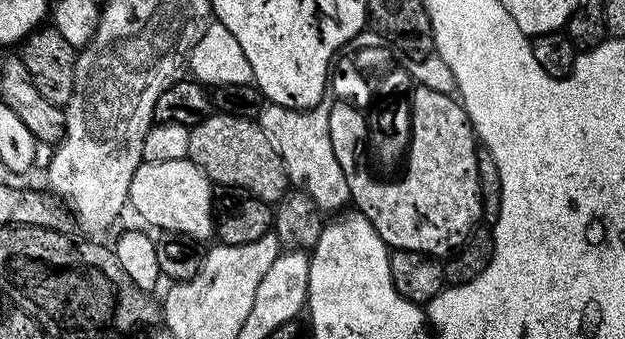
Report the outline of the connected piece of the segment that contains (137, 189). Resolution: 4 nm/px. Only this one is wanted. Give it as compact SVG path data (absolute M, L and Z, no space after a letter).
M188 158L163 160L162 162L142 161L131 176L128 205L145 222L158 226L158 231L186 234L198 240L212 239L215 234L213 216L214 187L209 178Z

